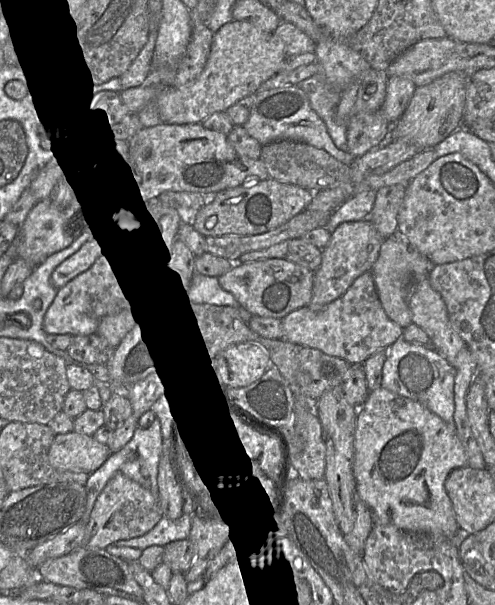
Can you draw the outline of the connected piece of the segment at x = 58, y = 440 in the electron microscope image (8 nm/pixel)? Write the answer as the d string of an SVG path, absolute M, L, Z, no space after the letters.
M74 430L55 435L48 450L49 463L53 468L87 474L97 470L109 455L109 446Z

